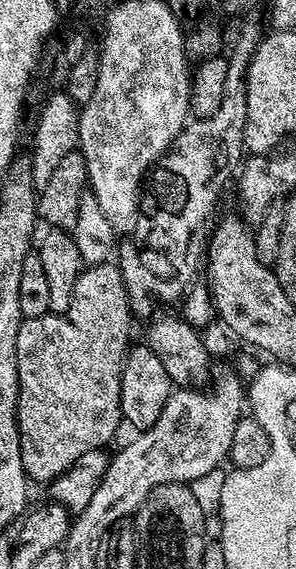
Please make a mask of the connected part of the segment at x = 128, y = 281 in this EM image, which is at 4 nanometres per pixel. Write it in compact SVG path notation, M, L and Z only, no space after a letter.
M252 16L232 48L232 57L227 57L227 67L236 68L238 76L227 77L220 111L210 114L210 118L189 119L142 185L140 210L134 226L118 244L120 273L137 317L153 315L152 300L172 304L177 299L177 303L189 291L200 259L205 259L212 230L218 223L216 207L220 204L220 195L231 180L233 183L246 156L244 77L248 75L248 62L261 39L260 20Z

